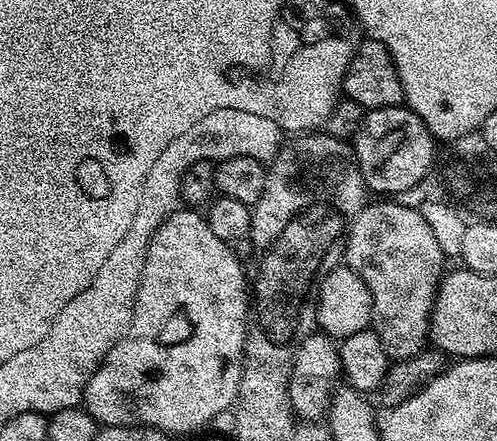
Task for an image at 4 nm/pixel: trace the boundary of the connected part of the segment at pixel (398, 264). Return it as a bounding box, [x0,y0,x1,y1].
[343,199,446,361]

